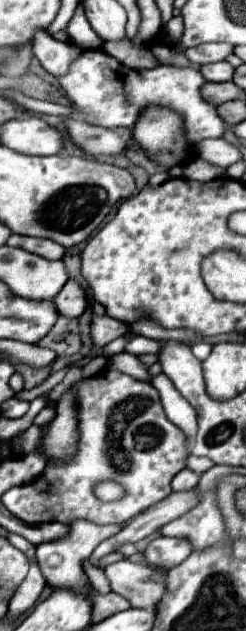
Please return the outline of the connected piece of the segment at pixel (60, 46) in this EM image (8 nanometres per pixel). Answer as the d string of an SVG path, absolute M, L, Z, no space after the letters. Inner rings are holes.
M44 32L36 34L34 56L54 76L60 76L60 72L66 72L68 64L78 56L78 52L80 52L80 48L72 46L70 42L54 40L52 36L48 36Z

